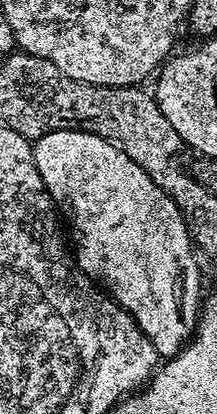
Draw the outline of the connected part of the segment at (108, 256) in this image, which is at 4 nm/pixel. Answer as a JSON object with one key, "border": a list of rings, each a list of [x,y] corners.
{"border":[[[53,131],[33,140],[32,146],[36,169],[40,169],[40,177],[48,189],[50,198],[59,208],[66,207],[67,213],[70,214],[70,223],[74,226],[75,231],[74,239],[72,235],[72,243],[76,248],[78,270],[83,271],[88,278],[94,280],[99,288],[104,289],[111,299],[116,300],[133,317],[136,325],[140,325],[144,337],[148,337],[148,341],[152,341],[159,356],[177,355],[192,338],[192,332],[195,330],[200,314],[200,295],[198,299],[198,263],[194,260],[196,248],[190,238],[190,230],[186,227],[186,218],[180,213],[176,201],[172,201],[172,197],[165,195],[156,185],[156,181],[152,181],[152,177],[148,177],[148,173],[144,173],[144,169],[140,169],[140,165],[136,165],[136,161],[132,161],[132,157],[120,153],[120,149],[108,145],[108,141],[104,141],[92,133]]]}

